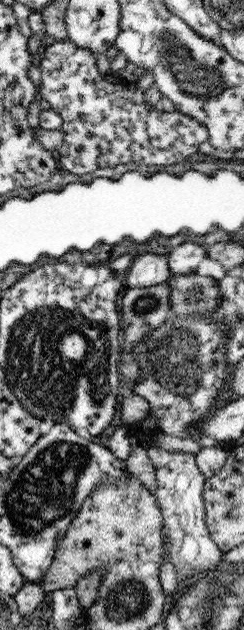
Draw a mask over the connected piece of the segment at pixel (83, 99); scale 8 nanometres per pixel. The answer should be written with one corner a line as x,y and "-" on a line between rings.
62,39
41,48
41,98
47,106
62,118
63,143
58,148
58,162
67,174
90,174
98,168
114,168
116,164
142,162
168,166
176,164
192,154
198,154
199,146
209,140
207,128
180,111
166,112
154,108
145,101
145,92
136,84
120,81
119,72
102,74
91,50
76,46
70,39

